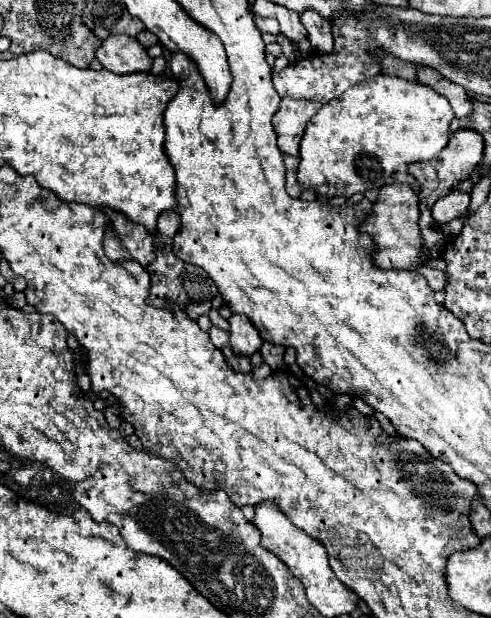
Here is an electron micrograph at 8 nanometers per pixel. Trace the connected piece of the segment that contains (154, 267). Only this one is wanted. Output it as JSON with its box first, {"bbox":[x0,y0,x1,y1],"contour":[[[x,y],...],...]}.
{"bbox":[146,211,218,321],"contour":[[[168,211],[168,213],[160,215],[158,229],[156,229],[156,235],[154,235],[156,259],[146,267],[146,271],[150,273],[150,279],[152,279],[152,295],[148,297],[148,303],[152,303],[156,307],[162,307],[166,303],[166,299],[180,301],[180,297],[184,295],[182,311],[190,313],[190,317],[194,321],[198,321],[200,315],[206,315],[212,309],[212,299],[218,295],[218,291],[216,291],[216,285],[212,283],[212,279],[208,277],[208,273],[204,269],[200,269],[196,265],[188,265],[174,255],[172,241],[174,241],[174,235],[176,235],[178,229],[180,229],[180,219],[178,219],[176,211]]]}

